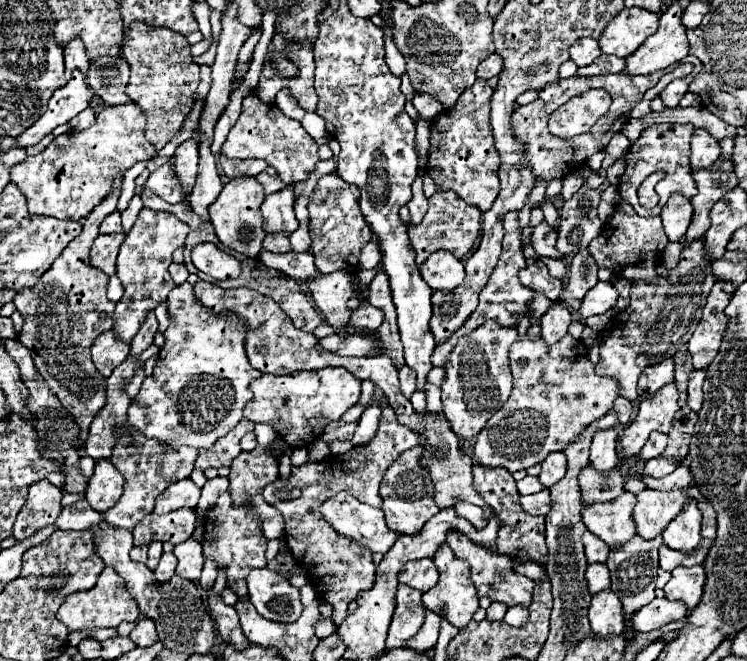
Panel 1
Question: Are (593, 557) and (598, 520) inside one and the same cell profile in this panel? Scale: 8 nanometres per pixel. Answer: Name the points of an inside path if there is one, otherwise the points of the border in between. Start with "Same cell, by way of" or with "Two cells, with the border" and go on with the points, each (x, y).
Two cells, with the border (587, 530), (591, 531), (594, 535), (596, 535), (596, 537), (602, 539), (602, 541), (605, 541), (606, 545), (608, 545), (608, 547), (611, 548)

